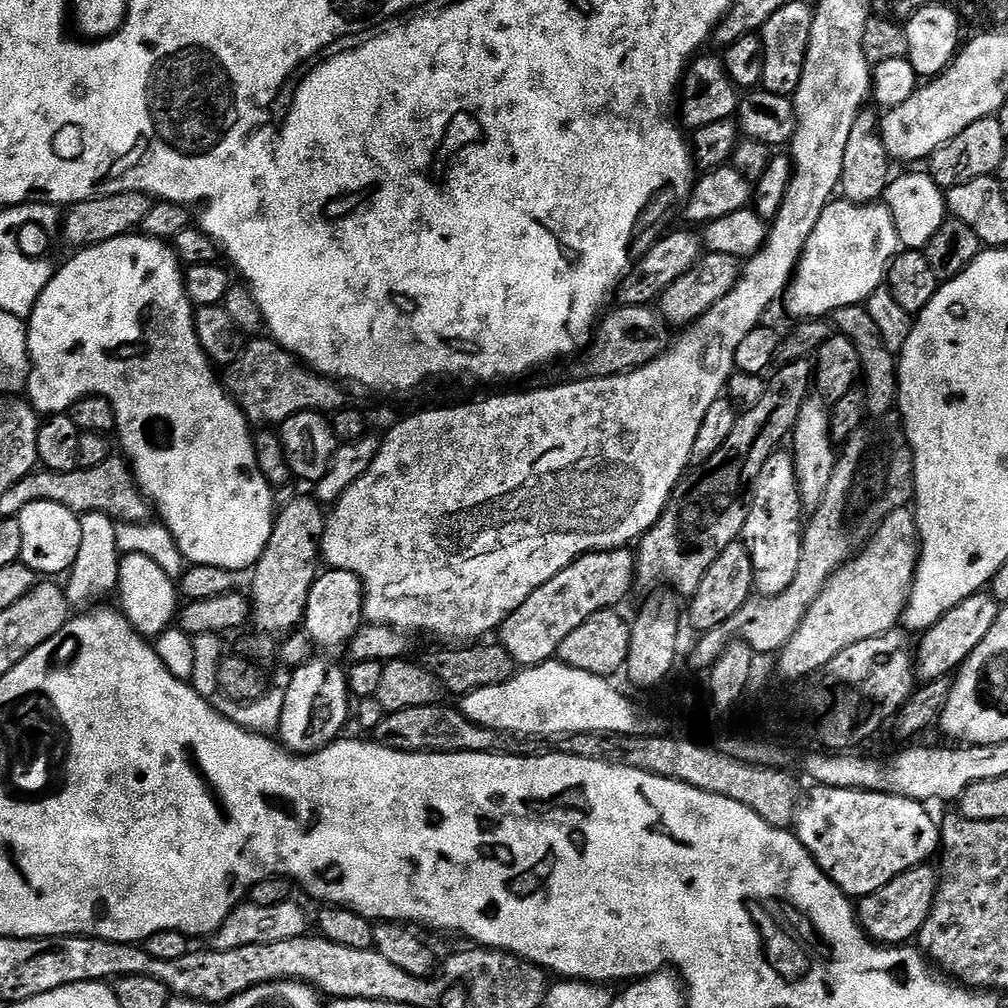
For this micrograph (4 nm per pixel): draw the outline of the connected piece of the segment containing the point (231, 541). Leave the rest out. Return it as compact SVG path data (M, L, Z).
M129 234L79 249L72 255L76 256L70 257L61 268L57 267L53 271L46 290L42 290L31 316L26 320L28 359L31 364L28 369L26 389L28 403L40 414L64 414L71 409L74 402L78 402L84 396L105 396L114 406L116 432L118 437L120 436L121 446L124 447L123 455L136 475L136 484L152 505L159 523L168 527L170 534L174 534L174 542L178 542L178 550L182 550L185 561L189 565L222 566L237 574L243 573L243 568L251 569L259 560L262 550L266 550L266 542L270 542L274 519L274 507L272 508L274 488L264 477L262 470L258 470L256 441L248 418L236 405L235 400L228 395L217 369L205 354L204 347L200 345L196 333L194 305L188 301L188 295L184 290L184 268L173 245L154 236Z

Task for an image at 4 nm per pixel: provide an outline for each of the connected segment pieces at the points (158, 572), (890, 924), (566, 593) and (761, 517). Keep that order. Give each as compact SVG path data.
M126 552L121 555L115 595L120 596L119 611L124 613L132 629L145 638L157 638L173 627L182 604L177 581L172 580L170 574L160 569L151 558L146 558L146 554Z
M931 863L920 864L917 868L898 874L898 878L882 886L882 890L874 890L874 894L859 897L860 925L877 944L904 946L919 937L926 918L930 918L930 910L936 901L936 892L940 889L940 876L937 869L935 872L932 867Z
M631 547L610 548L607 552L588 552L566 566L550 582L538 586L518 610L499 626L498 643L517 665L545 664L559 653L563 639L578 630L595 612L612 610L634 586L636 557Z
M777 450L770 458L766 458L766 466L762 466L762 471L758 473L756 484L752 488L746 522L740 531L740 540L746 546L752 563L752 586L759 595L777 596L782 594L782 590L786 590L786 586L790 586L790 582L794 582L794 574L798 574L798 562L802 558L805 527L806 509L800 500L796 461L792 459L791 451Z

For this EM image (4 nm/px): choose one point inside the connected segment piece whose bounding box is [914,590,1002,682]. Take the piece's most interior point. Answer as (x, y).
(941, 650)

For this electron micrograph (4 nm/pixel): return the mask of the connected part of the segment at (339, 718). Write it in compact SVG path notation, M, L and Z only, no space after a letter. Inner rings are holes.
M313 655L295 669L286 681L285 706L282 709L279 743L289 752L307 754L326 747L341 735L348 720L348 677L343 667L339 668L324 656Z

